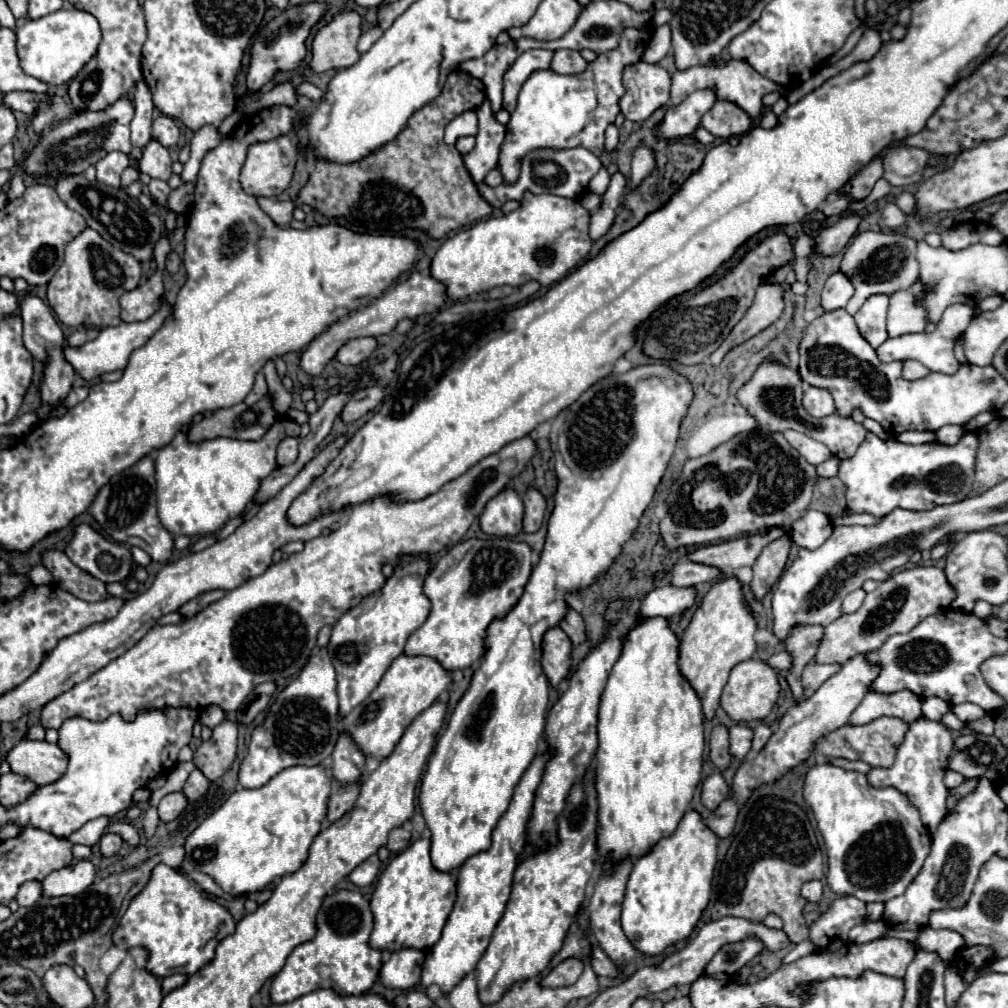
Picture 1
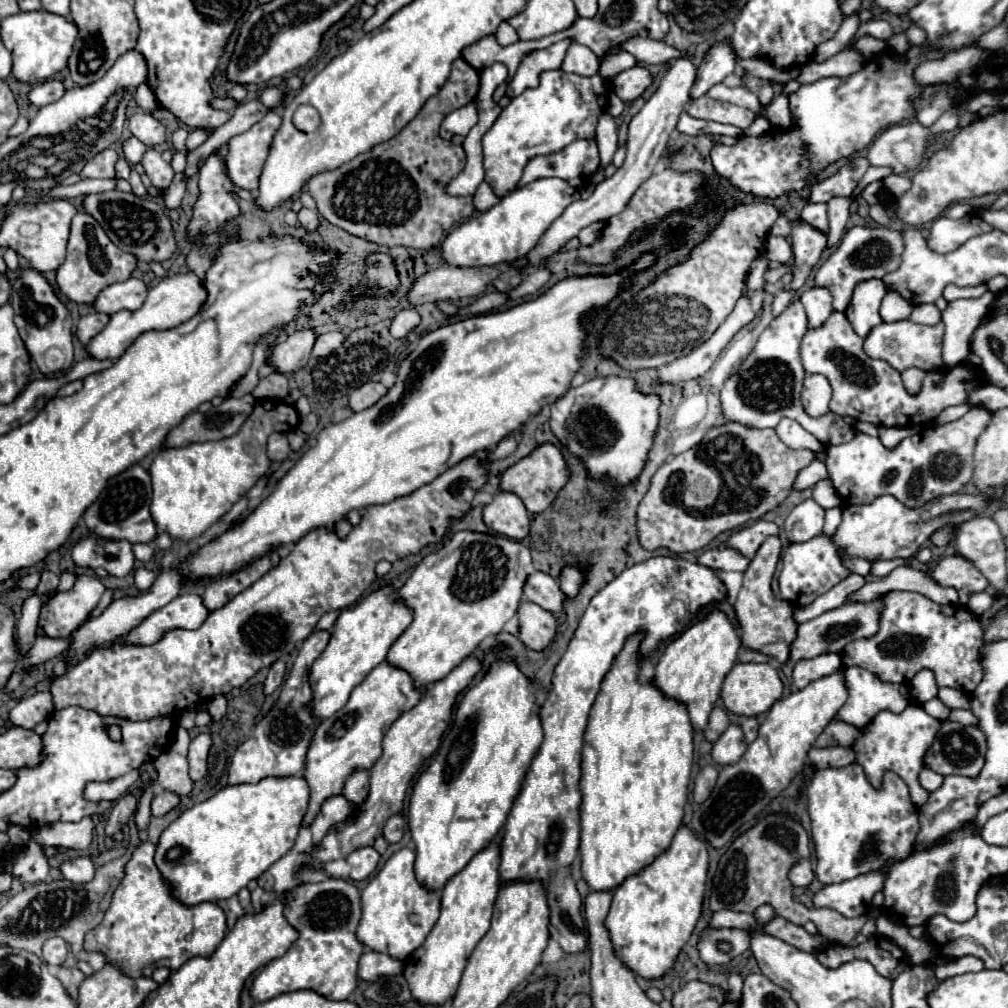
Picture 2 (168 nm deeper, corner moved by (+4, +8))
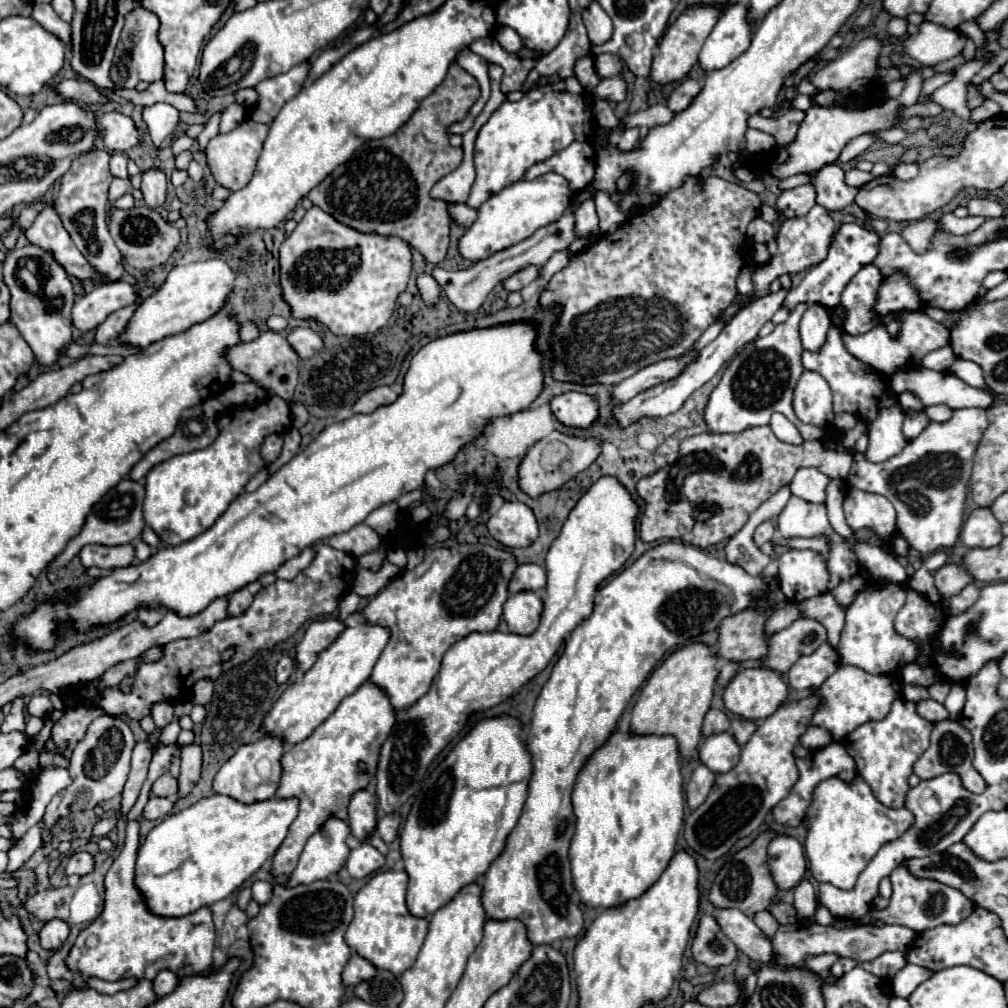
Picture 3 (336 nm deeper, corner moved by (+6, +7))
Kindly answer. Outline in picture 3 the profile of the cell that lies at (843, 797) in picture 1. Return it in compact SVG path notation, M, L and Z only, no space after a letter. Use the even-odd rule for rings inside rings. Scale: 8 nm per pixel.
M860 775L852 781L830 777L818 783L806 815L808 835L804 849L810 861L810 871L818 883L830 883L840 889L852 889L858 873L872 861L878 849L884 843L902 837L914 821L914 815L906 807L890 809L882 805Z

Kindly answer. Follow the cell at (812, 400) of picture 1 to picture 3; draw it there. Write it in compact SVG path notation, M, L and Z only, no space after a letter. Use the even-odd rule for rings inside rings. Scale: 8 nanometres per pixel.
M804 371L794 389L794 411L802 423L828 427L834 419L832 391L826 379L814 371Z

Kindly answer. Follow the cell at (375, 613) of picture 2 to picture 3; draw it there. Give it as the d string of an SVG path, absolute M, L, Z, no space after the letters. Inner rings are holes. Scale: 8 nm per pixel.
M364 619L354 627L346 627L332 641L332 645L318 655L314 667L306 671L298 683L290 685L274 703L274 707L266 713L264 717L266 731L282 737L286 743L292 745L304 741L318 725L322 725L334 713L334 709L340 705L344 697L352 695L362 683L370 679L370 673L388 639L390 629L386 629L384 625L370 625Z

